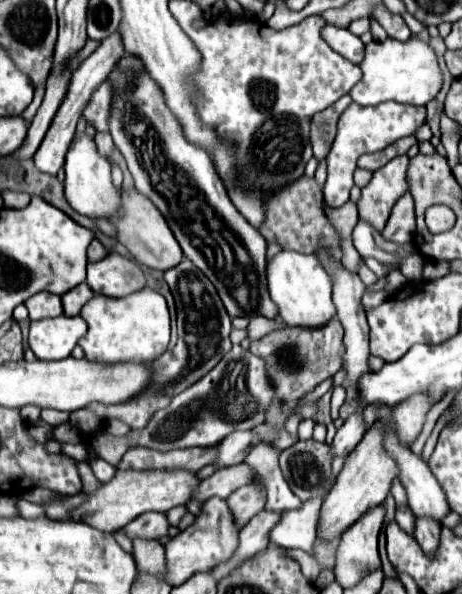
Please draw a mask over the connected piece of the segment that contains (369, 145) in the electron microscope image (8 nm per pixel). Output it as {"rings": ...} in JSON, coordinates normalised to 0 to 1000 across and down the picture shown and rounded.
{"rings":[[[829,172],[816,178],[777,178],[760,175],[734,199],[734,215],[729,215],[729,232],[721,239],[716,256],[708,259],[708,306],[699,313],[703,327],[703,343],[716,350],[734,350],[755,337],[755,323],[764,316],[764,290],[773,283],[773,269],[786,259],[820,256],[838,249],[842,242],[859,239],[864,232],[894,229],[911,209],[920,209],[924,185],[920,178],[885,178],[885,175],[864,175],[864,172]]]}

